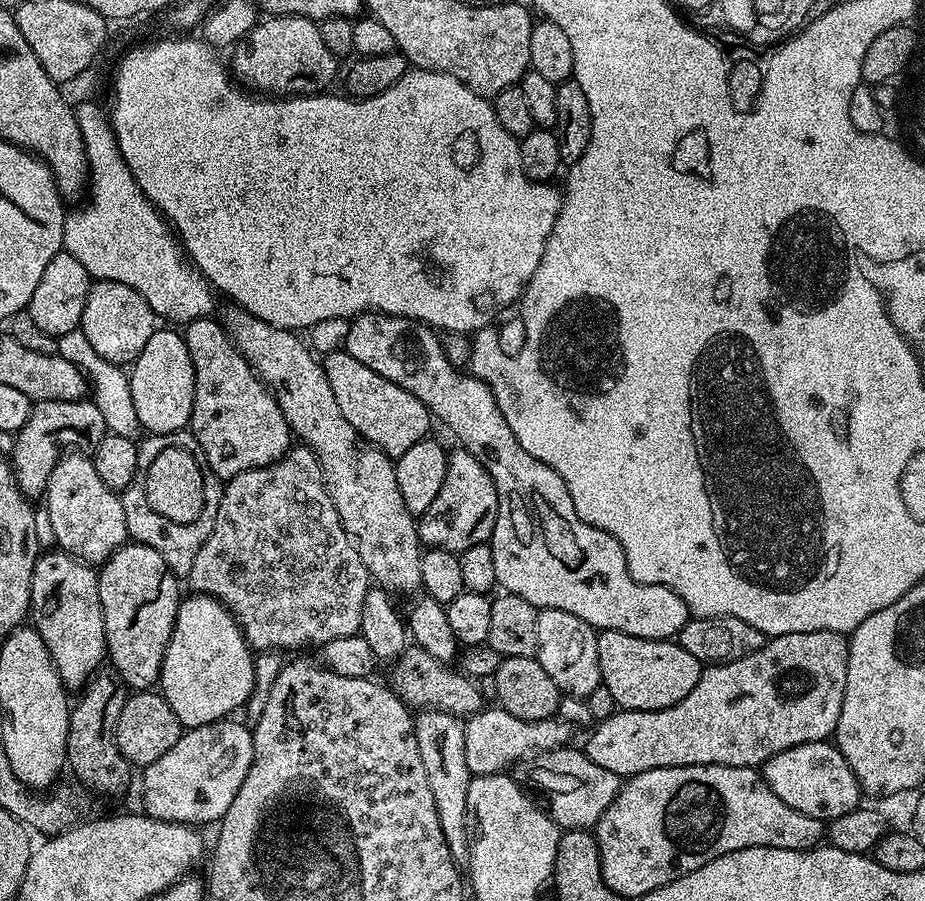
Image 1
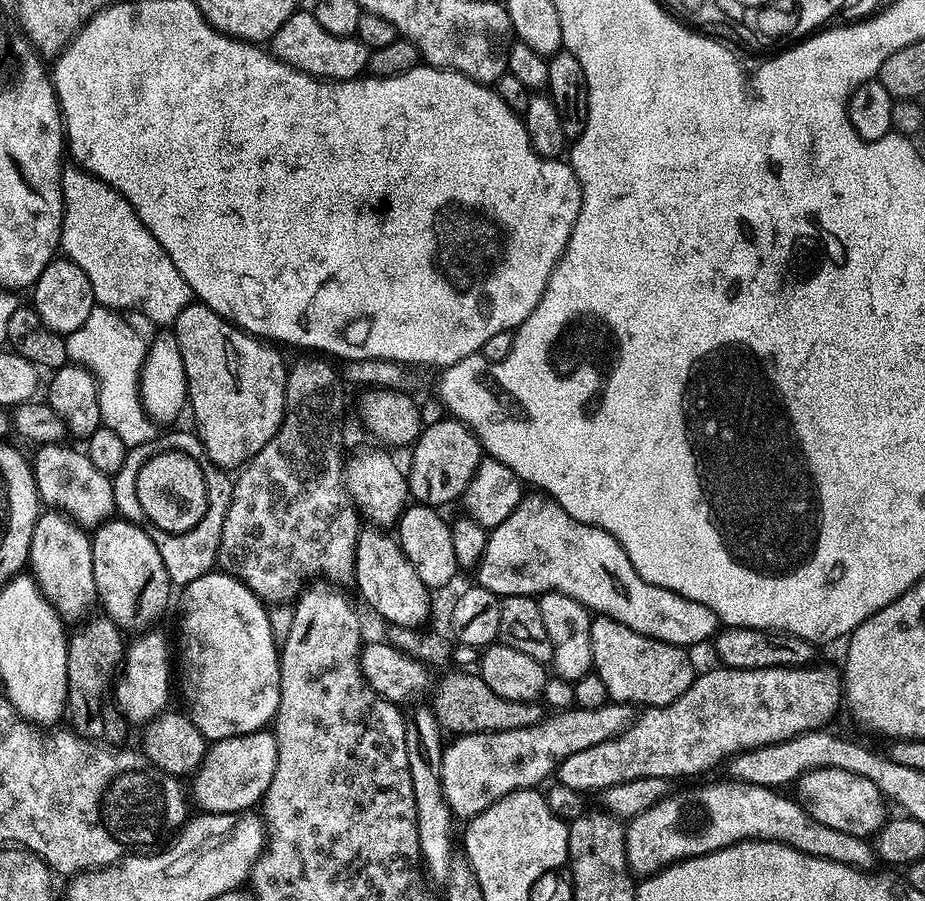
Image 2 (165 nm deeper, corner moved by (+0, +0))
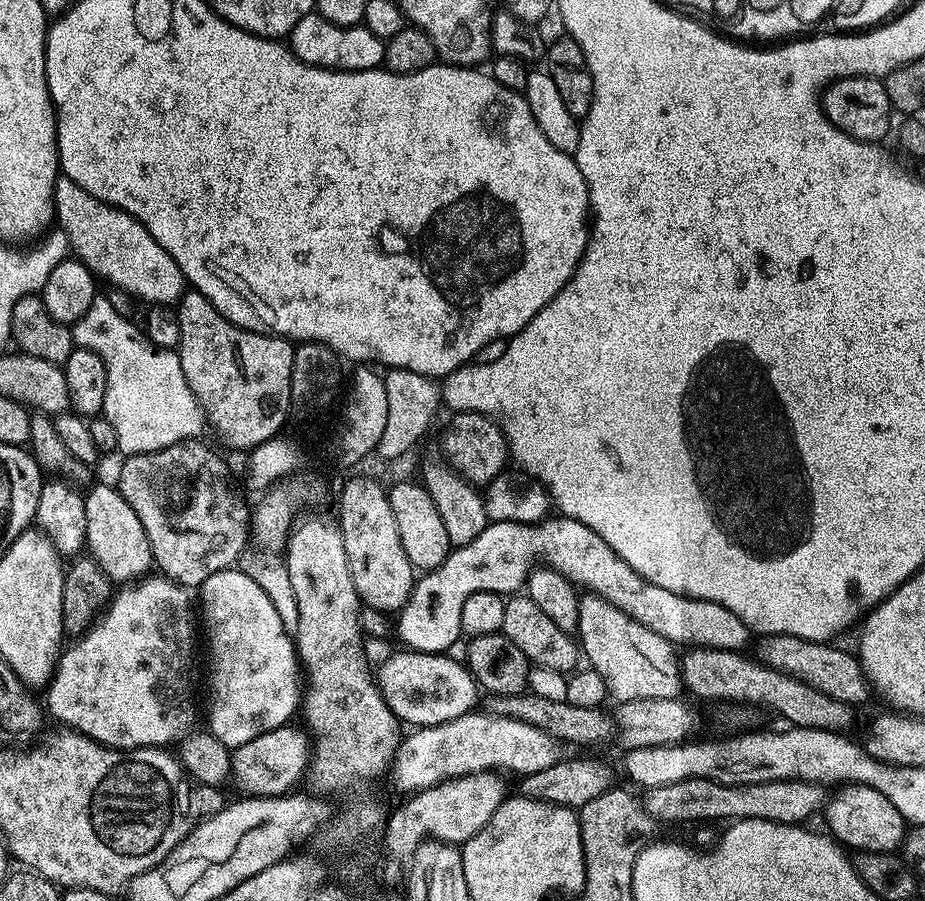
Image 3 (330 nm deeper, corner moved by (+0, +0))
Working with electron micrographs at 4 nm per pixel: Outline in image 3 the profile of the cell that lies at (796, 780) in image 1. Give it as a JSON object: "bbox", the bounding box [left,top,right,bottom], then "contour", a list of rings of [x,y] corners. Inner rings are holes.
{"bbox":[826,784,906,853],"contour":[[[850,784],[839,789],[836,797],[829,799],[826,804],[828,812],[827,831],[845,849],[857,848],[857,853],[886,852],[895,853],[905,842],[906,821],[894,805],[878,790],[865,784]]]}

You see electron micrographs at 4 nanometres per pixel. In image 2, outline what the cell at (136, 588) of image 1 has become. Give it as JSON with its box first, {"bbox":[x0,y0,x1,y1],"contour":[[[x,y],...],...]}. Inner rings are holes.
{"bbox":[91,518,174,634],"contour":[[[109,518],[91,533],[94,586],[103,615],[121,630],[129,628],[132,634],[148,630],[168,608],[168,595],[174,585],[162,566],[158,546],[136,524],[123,518]]]}

